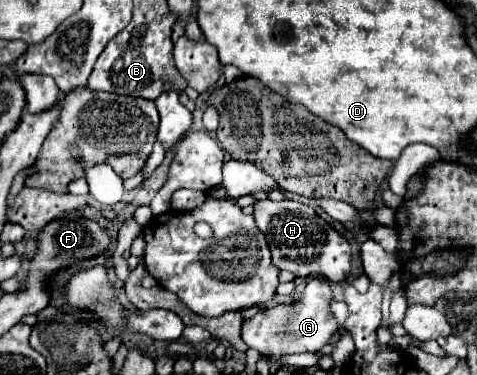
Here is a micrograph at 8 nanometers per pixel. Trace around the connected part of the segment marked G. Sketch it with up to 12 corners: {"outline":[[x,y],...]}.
{"outline":[[329,282],[243,320],[261,356],[319,352],[337,334]]}

